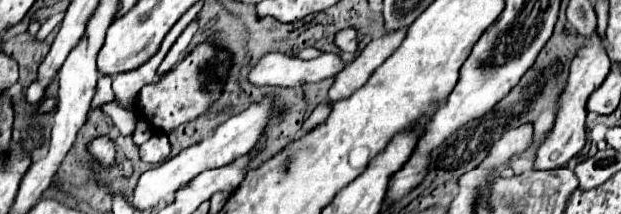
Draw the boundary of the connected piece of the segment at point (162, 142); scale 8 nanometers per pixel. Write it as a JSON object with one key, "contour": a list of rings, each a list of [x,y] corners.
{"contour":[[[152,134],[150,140],[146,140],[140,146],[140,154],[142,154],[142,158],[146,156],[146,162],[156,162],[156,158],[166,160],[168,158],[166,154],[170,154],[170,152],[172,152],[172,144],[166,134]]]}

